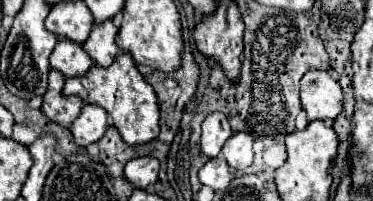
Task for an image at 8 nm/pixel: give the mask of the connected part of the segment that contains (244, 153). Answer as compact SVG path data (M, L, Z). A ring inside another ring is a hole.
M234 133L222 147L222 155L232 169L246 169L252 165L252 137L248 133Z

